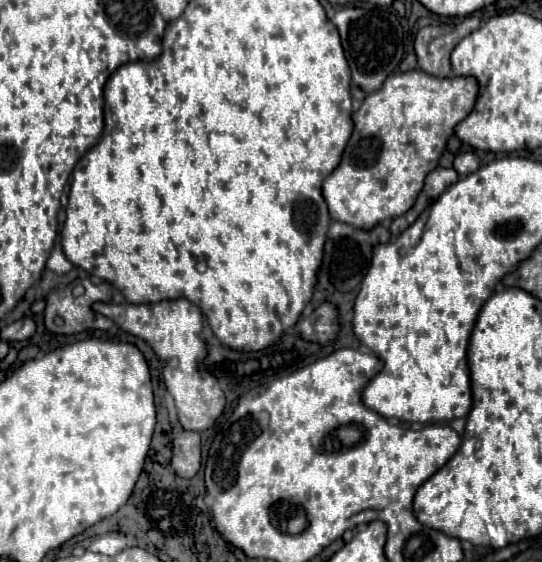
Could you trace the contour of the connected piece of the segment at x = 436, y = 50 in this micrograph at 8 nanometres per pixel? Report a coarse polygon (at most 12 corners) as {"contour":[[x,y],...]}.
{"contour":[[469,16],[451,30],[423,28],[415,38],[419,68],[451,76],[457,42],[479,28]]}

